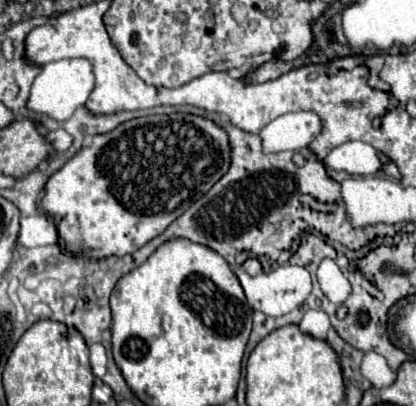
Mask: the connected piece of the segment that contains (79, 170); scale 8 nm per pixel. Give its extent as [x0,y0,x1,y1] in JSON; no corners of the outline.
[39,114,231,258]

